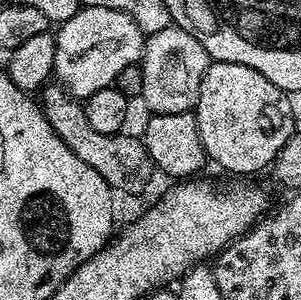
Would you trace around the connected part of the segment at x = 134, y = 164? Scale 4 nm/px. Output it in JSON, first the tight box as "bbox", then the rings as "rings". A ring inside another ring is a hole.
{"bbox":[39,82,155,193],"rings":[[[50,82],[40,89],[39,103],[55,134],[59,134],[59,138],[63,138],[63,142],[67,142],[72,152],[83,162],[87,162],[87,166],[91,166],[91,170],[95,170],[99,178],[106,180],[110,189],[118,193],[141,192],[148,186],[149,179],[155,176],[153,159],[151,154],[147,154],[144,139],[137,137],[136,140],[133,136],[125,136],[126,134],[99,134],[99,130],[93,129],[91,122],[87,122],[84,103],[78,97],[70,96],[60,83]]]}

